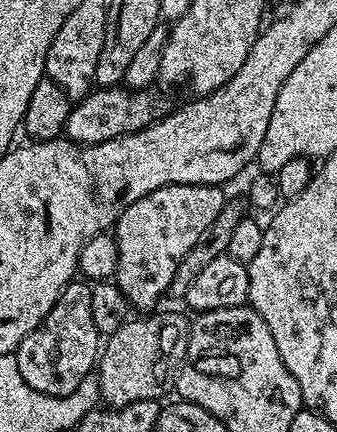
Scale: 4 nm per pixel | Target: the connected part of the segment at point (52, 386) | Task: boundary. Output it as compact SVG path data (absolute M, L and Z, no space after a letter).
M73 279L67 284L50 314L16 347L18 374L34 390L47 396L69 396L83 380L93 375L102 351L102 337L94 326L94 313L90 310L92 284Z

